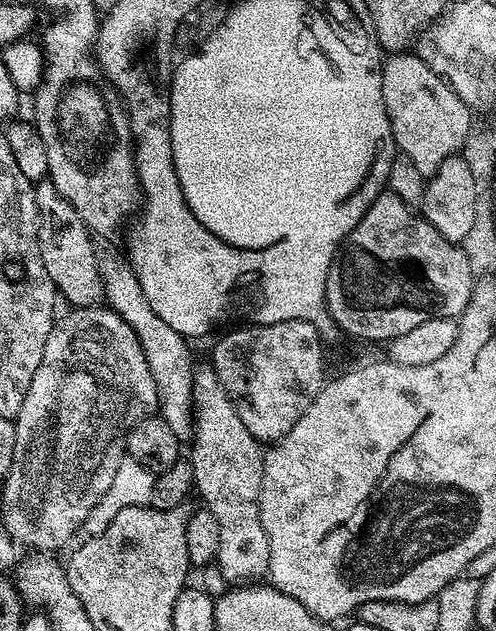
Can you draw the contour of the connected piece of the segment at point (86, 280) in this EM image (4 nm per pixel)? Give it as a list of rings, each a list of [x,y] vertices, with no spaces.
[[[44,179],[35,185],[35,202],[39,216],[39,250],[41,263],[49,271],[49,279],[55,285],[55,292],[68,301],[68,306],[77,309],[90,309],[104,300],[103,280],[99,270],[100,254],[95,253],[96,242],[86,223],[77,215],[73,203],[57,191],[57,187]]]

